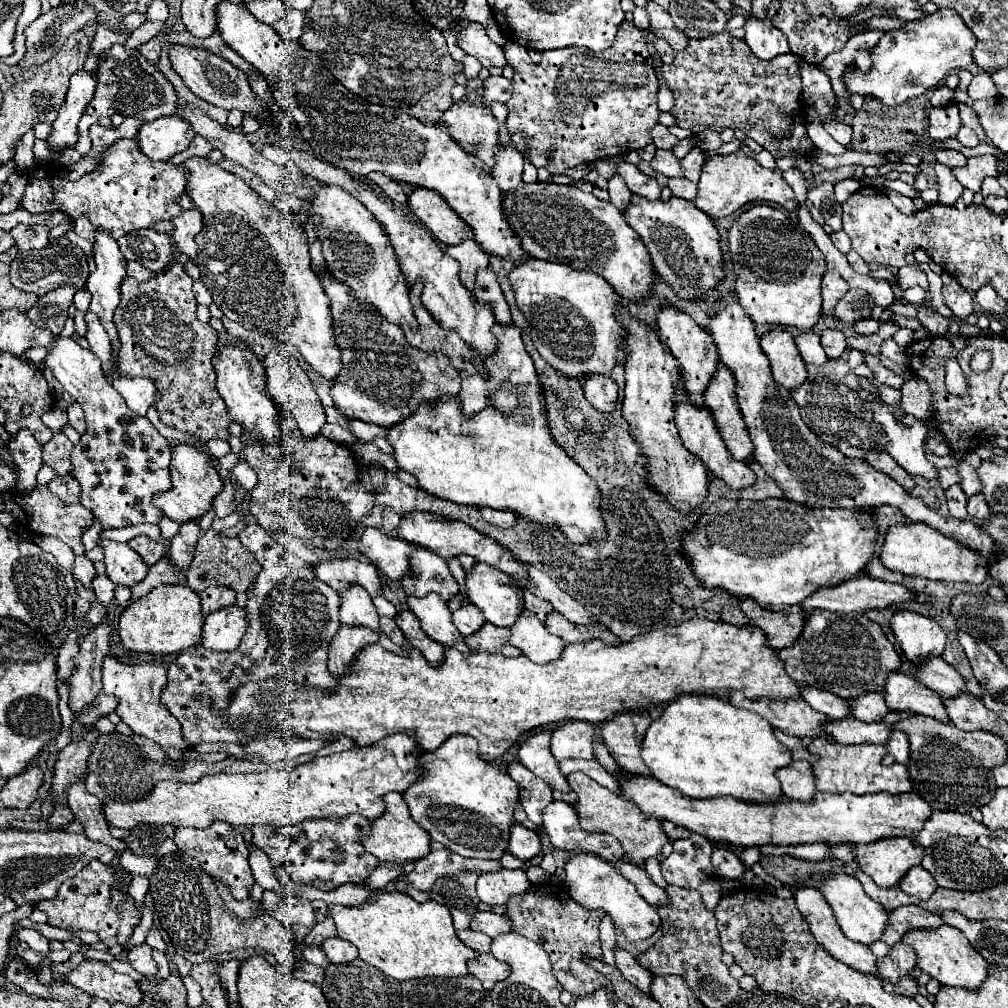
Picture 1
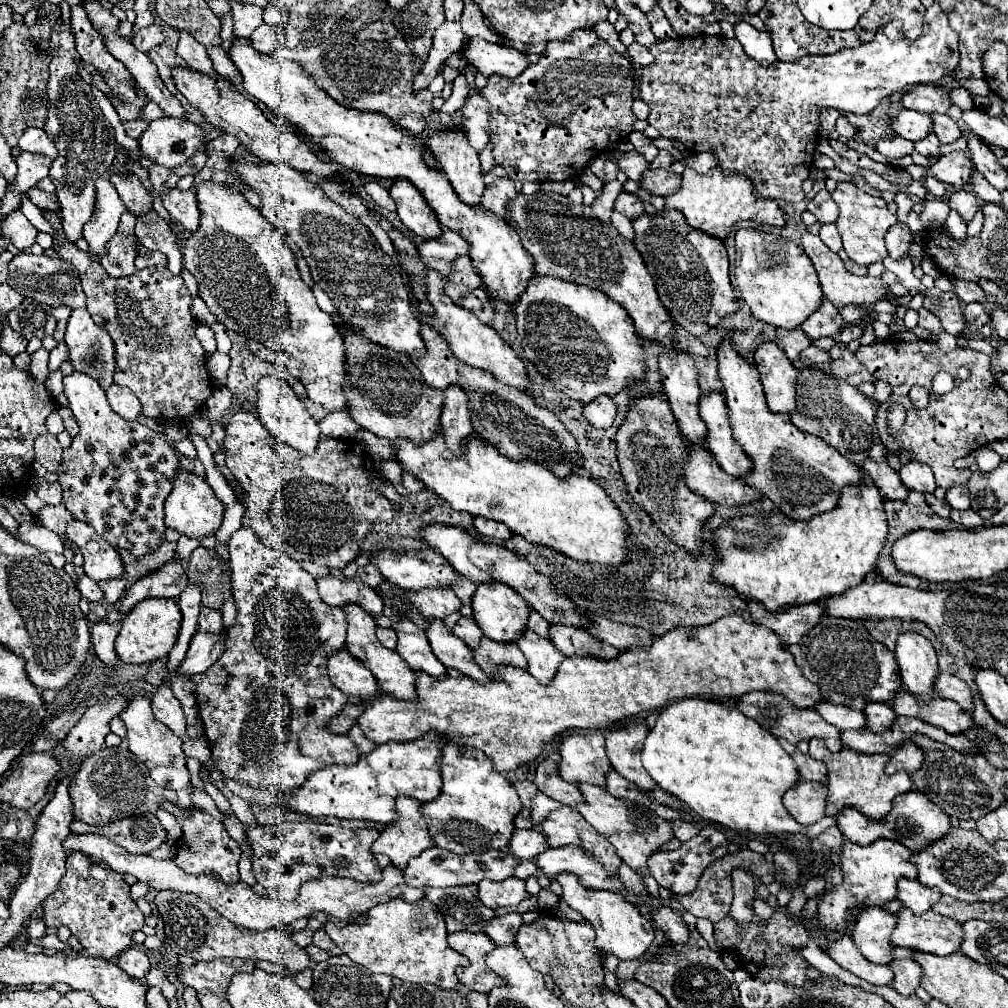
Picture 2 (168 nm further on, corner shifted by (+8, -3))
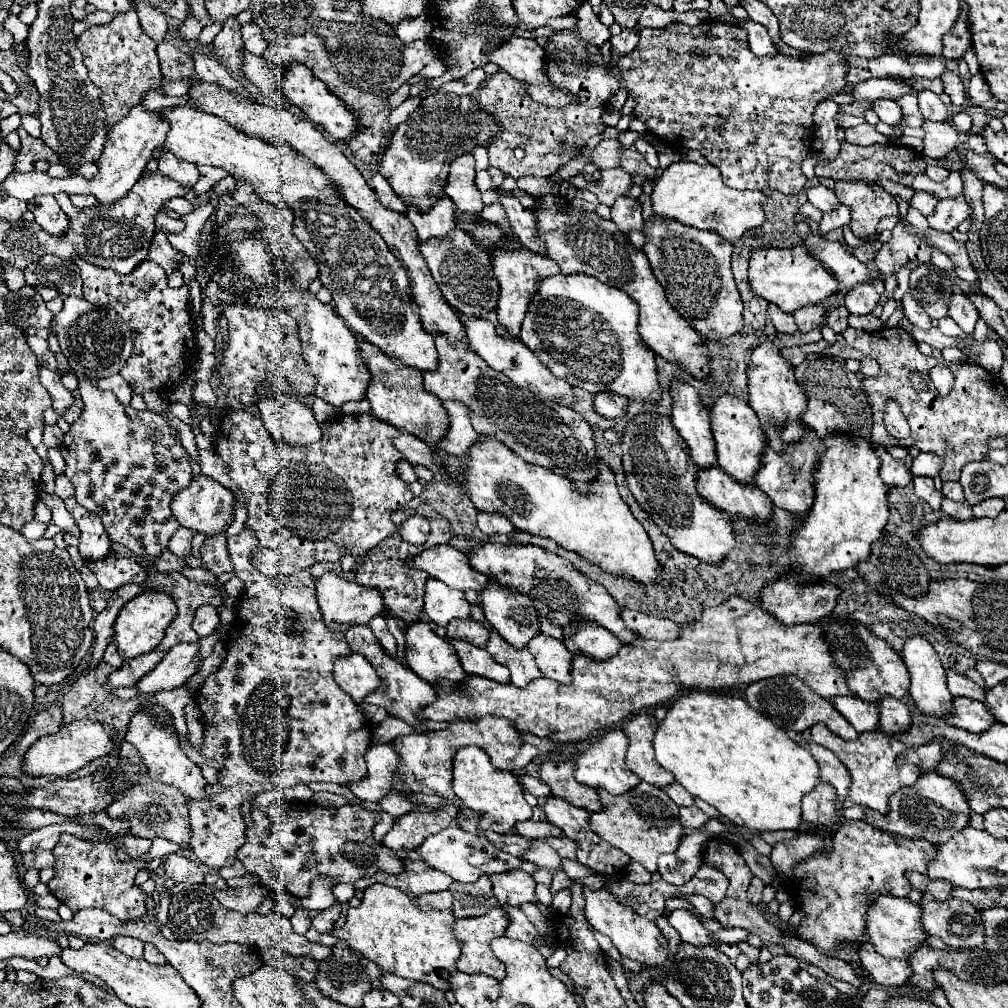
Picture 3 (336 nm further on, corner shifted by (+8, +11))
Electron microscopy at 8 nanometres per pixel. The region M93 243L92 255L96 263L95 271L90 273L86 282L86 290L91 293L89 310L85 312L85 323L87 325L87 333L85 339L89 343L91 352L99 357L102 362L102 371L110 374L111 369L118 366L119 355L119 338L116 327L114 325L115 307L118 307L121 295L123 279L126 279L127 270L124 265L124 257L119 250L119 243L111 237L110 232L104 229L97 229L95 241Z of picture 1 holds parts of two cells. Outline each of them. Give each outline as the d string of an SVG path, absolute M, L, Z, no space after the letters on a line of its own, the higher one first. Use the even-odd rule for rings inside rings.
M97 229L95 235L95 241L93 243L92 255L94 255L94 262L96 263L95 271L90 273L86 282L86 290L91 293L91 300L89 310L97 314L100 323L103 328L106 328L107 334L110 335L112 342L112 364L113 367L118 366L118 355L119 355L119 338L116 327L114 325L114 312L115 307L118 307L121 295L120 288L122 287L123 279L126 279L127 270L124 265L124 257L119 250L119 243L116 239L111 237L110 232L104 229Z
M93 311L85 312L85 323L87 325L87 333L85 339L89 343L91 352L99 357L102 362L102 371L110 374L111 369L114 371L112 364L112 342L110 335L107 334L106 328L103 328L99 317Z

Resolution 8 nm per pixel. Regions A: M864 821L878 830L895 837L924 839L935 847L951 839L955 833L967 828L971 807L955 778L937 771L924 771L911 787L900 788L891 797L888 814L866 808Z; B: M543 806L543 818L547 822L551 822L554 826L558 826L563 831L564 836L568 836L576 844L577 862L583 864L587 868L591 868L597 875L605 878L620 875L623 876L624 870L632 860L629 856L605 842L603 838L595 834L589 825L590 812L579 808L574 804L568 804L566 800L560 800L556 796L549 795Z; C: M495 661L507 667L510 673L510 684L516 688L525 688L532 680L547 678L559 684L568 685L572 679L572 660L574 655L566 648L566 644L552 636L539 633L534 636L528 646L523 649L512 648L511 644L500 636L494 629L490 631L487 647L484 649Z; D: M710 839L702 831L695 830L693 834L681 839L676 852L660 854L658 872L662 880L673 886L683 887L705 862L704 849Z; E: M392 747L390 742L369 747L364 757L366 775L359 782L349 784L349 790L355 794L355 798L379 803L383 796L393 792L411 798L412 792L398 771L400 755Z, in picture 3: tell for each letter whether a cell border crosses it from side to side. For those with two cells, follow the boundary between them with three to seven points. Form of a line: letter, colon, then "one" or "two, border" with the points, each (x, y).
A: one
B: one
C: two, border (526, 647), (534, 657), (536, 667), (544, 676)
D: one
E: one

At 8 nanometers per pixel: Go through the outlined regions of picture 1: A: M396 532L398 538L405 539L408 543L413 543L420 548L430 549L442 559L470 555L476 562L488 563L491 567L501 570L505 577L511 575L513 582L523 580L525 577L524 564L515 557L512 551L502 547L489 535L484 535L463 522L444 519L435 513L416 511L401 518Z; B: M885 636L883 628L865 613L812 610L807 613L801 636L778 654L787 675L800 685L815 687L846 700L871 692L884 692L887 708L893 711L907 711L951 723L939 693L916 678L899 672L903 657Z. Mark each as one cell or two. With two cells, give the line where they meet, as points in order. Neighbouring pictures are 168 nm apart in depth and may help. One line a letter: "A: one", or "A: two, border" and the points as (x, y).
A: one
B: two, border (898, 672), (892, 671), (886, 677), (884, 691)

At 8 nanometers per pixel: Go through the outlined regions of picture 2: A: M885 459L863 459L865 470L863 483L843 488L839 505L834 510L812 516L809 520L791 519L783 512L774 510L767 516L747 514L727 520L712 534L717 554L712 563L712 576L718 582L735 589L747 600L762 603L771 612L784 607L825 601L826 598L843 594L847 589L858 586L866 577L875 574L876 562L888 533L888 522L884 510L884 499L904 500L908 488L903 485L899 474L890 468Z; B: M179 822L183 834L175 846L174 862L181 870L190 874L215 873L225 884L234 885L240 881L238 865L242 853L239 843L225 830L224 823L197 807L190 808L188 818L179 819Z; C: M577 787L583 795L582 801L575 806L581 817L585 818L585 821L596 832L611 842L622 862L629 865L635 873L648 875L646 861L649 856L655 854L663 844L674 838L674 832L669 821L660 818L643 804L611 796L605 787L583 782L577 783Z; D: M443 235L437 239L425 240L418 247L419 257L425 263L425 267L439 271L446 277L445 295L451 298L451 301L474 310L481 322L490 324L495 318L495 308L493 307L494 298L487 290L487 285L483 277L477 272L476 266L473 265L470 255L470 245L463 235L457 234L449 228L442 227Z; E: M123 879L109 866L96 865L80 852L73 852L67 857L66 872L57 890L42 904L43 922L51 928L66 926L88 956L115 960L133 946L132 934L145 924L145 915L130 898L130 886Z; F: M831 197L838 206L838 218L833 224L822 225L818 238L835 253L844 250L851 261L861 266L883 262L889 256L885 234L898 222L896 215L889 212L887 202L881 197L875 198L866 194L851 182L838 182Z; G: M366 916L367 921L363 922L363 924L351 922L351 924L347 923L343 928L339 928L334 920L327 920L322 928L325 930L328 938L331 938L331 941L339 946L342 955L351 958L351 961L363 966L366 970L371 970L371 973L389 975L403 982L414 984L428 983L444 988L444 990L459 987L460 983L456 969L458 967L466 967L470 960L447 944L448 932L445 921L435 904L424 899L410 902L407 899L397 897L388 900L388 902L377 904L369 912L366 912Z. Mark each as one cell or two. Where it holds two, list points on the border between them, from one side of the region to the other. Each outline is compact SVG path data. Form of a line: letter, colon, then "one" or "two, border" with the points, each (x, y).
A: two, border (866, 474), (875, 486), (883, 499)
B: one
C: one
D: two, border (468, 256), (466, 254), (459, 255), (454, 260), (453, 273), (446, 277)
E: one
F: two, border (834, 223), (839, 236), (844, 249)
G: one

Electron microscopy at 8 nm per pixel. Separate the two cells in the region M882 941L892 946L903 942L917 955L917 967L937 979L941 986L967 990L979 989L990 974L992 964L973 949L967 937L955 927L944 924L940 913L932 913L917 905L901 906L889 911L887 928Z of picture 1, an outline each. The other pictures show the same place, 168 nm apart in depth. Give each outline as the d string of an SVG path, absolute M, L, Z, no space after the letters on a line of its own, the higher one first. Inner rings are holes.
M917 905L901 906L889 911L887 928L882 941L892 946L902 942L906 932L913 930L934 930L944 925L940 913L932 913Z
M947 924L934 930L913 930L906 932L902 942L912 947L917 955L917 967L923 973L937 979L941 986L961 988L967 990L979 989L990 974L992 964L973 949L968 943L967 937L955 927Z

